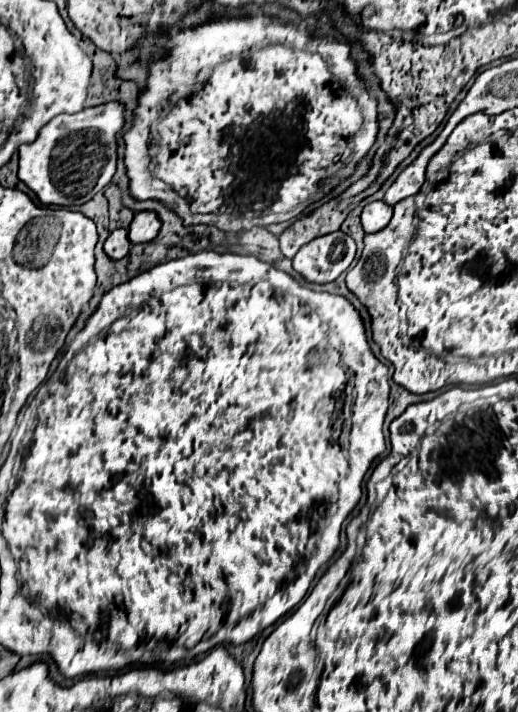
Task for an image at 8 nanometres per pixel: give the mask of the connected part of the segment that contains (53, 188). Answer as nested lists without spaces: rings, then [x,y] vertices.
[[[109,101],[97,107],[87,107],[73,115],[57,115],[41,129],[37,141],[19,147],[19,179],[33,189],[45,205],[83,205],[95,193],[103,191],[117,169],[117,149],[125,131],[125,103]]]

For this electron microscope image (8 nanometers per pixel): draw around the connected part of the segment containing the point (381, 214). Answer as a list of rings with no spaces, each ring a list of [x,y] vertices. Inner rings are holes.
[[[379,199],[379,201],[367,203],[363,207],[361,225],[363,225],[365,233],[375,233],[375,231],[381,231],[391,221],[391,215],[393,215],[393,207],[385,205],[385,201]]]

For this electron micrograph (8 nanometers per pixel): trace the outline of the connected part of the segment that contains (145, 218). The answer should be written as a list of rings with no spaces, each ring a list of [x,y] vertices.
[[[139,211],[129,225],[129,239],[131,243],[147,243],[151,241],[161,229],[161,221],[155,211]]]

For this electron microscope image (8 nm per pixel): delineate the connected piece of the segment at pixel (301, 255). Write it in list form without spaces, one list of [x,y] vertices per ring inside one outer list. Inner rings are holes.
[[[333,231],[305,243],[293,257],[293,267],[307,281],[335,281],[355,259],[355,241],[343,231]]]

